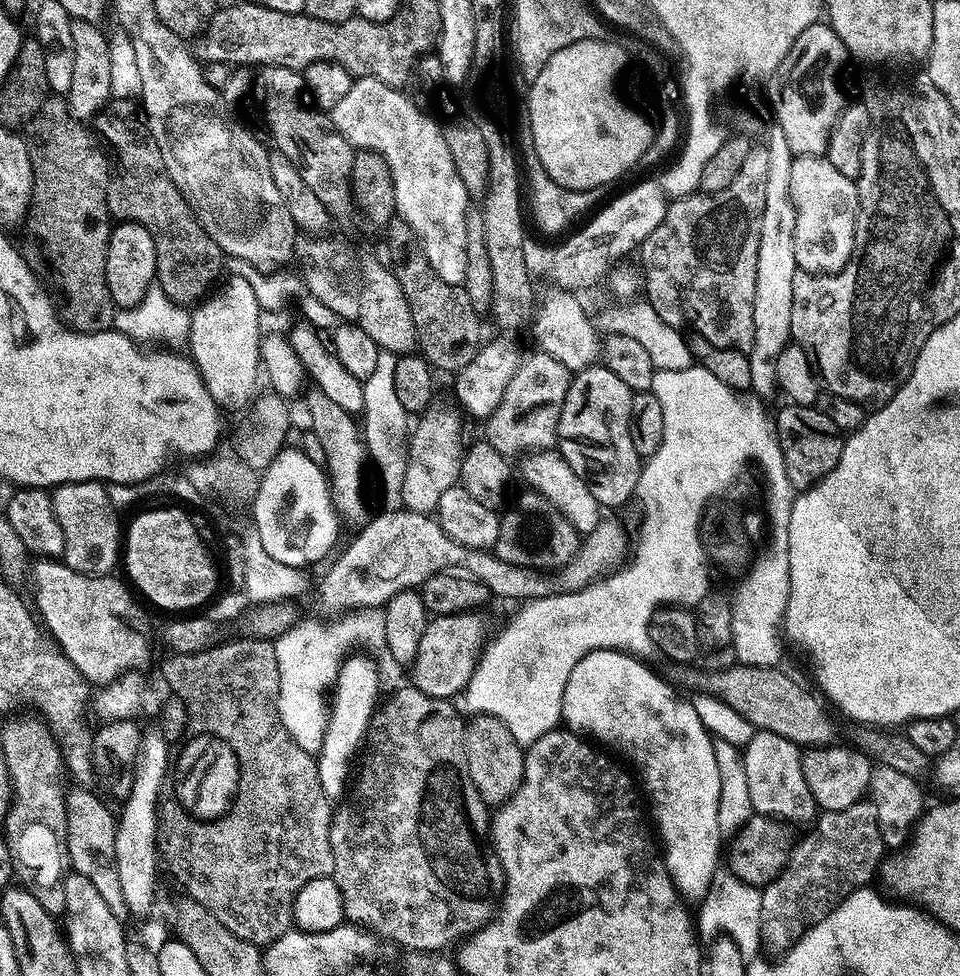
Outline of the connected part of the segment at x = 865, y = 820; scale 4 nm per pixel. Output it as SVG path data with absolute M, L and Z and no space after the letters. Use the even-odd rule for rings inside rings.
M867 799L858 801L854 806L846 806L846 810L821 811L815 817L816 829L797 843L792 849L792 857L788 865L781 870L778 878L764 885L761 894L761 938L763 951L769 952L769 957L780 958L788 949L794 947L804 933L812 928L822 918L831 916L832 911L853 892L855 888L868 886L877 875L880 862L886 855L884 839L878 827L878 814Z

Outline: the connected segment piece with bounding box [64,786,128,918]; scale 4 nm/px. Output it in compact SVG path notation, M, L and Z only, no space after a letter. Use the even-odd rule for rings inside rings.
M76 786L65 795L66 826L66 860L73 871L90 878L91 884L97 888L98 894L106 901L106 906L114 910L114 914L124 918L128 916L128 907L122 898L122 882L118 882L118 866L116 865L116 825L117 817L87 787Z

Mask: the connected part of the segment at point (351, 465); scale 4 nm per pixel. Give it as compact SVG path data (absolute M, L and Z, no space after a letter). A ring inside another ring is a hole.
M309 387L307 396L308 416L312 419L310 429L318 436L321 443L322 464L329 479L332 505L347 527L348 525L354 526L353 528L363 527L367 523L370 512L366 510L362 492L366 451L361 425L353 413L342 410L342 406L337 406L330 398L326 398L326 394L322 394L319 388Z

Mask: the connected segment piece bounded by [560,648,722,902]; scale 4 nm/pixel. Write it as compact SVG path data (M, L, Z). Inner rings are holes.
M615 648L588 652L586 658L582 658L582 662L570 670L566 690L562 694L560 714L563 723L571 731L593 741L601 740L596 742L605 749L613 748L608 749L613 753L621 752L633 764L631 767L647 799L648 796L652 799L650 812L656 815L658 840L672 884L685 901L700 902L710 890L715 872L722 864L722 837L718 824L720 780L712 745L714 737L704 728L691 699L683 700L679 696L681 693L667 679L664 681L662 677L655 676L644 663L643 659L627 652L617 652Z

